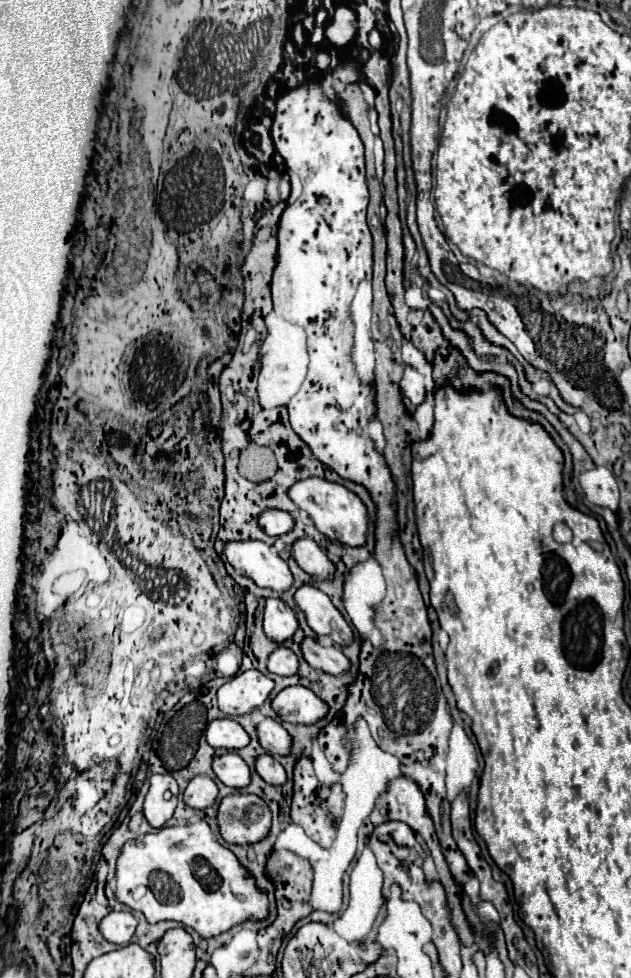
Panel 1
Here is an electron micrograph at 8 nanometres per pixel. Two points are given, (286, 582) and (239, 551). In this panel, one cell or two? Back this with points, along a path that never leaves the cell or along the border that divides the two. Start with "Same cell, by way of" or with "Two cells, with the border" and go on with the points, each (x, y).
Same cell, by way of (263, 567)

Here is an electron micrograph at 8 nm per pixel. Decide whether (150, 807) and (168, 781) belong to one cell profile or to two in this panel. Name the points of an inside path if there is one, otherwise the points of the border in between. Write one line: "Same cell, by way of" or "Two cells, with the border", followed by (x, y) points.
Same cell, by way of (157, 795)

